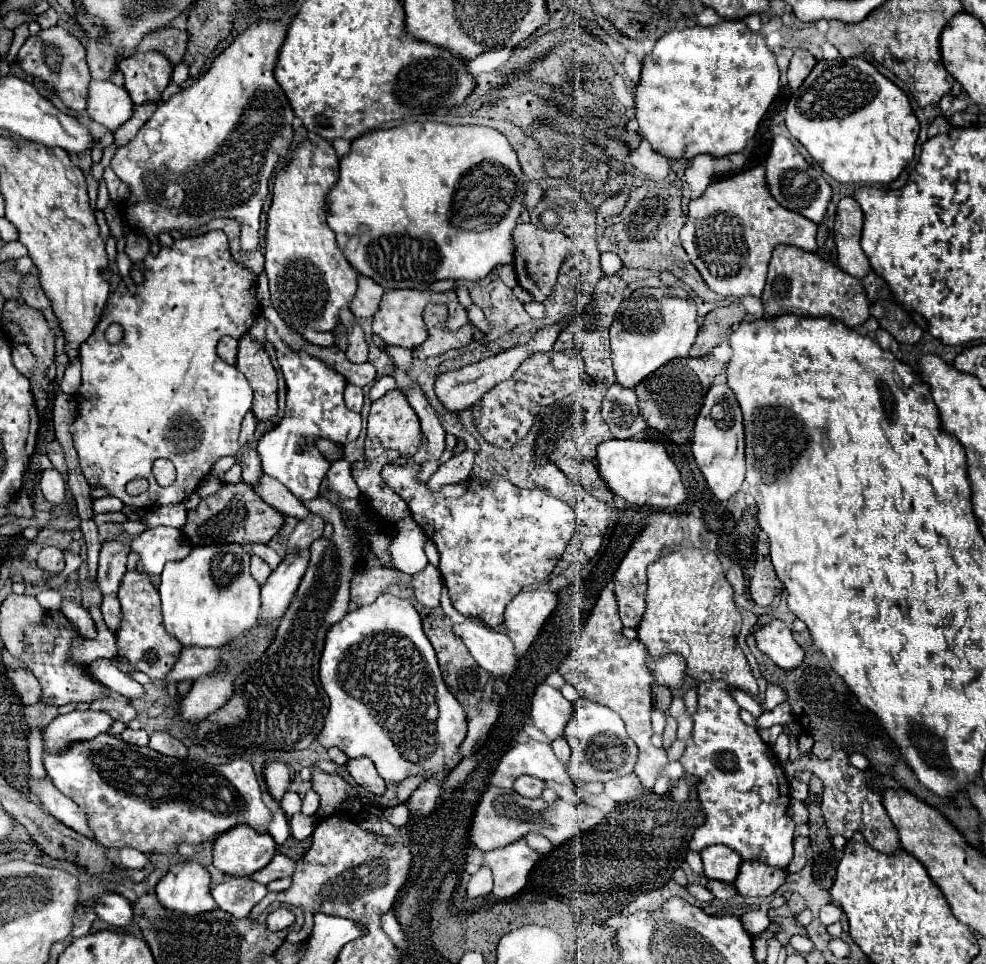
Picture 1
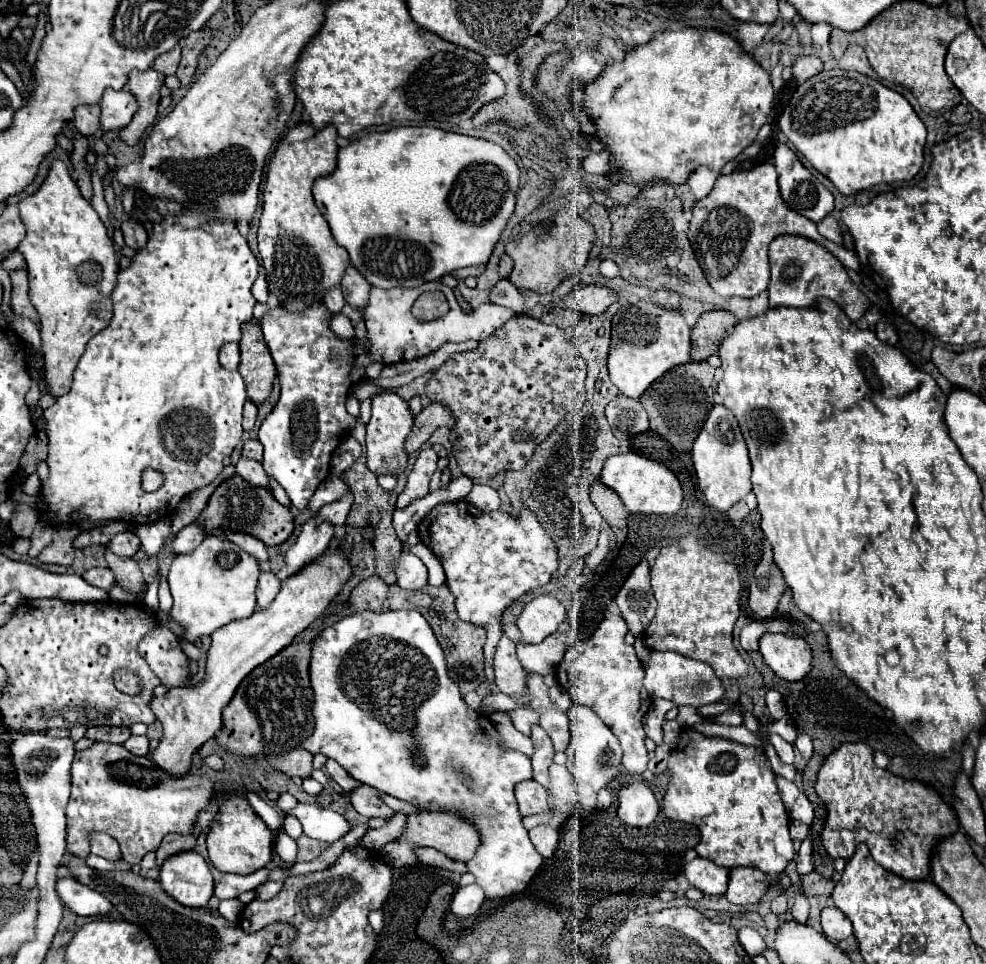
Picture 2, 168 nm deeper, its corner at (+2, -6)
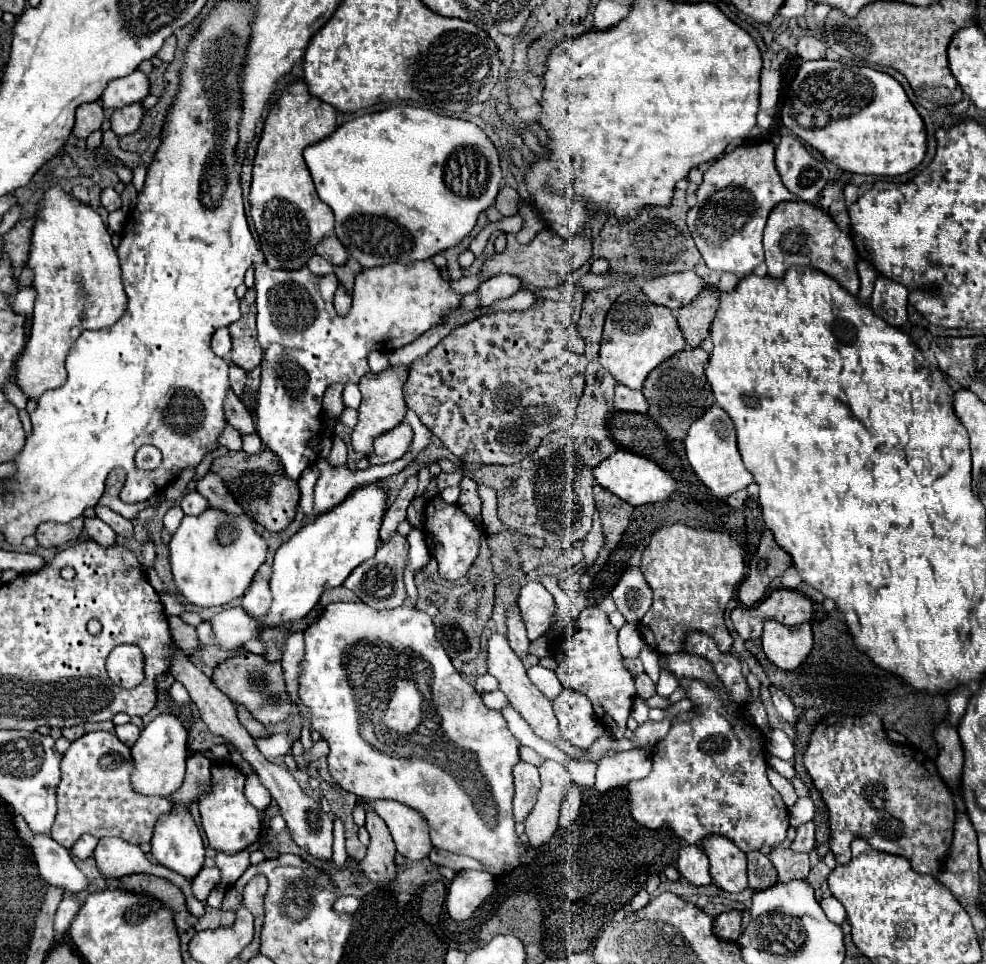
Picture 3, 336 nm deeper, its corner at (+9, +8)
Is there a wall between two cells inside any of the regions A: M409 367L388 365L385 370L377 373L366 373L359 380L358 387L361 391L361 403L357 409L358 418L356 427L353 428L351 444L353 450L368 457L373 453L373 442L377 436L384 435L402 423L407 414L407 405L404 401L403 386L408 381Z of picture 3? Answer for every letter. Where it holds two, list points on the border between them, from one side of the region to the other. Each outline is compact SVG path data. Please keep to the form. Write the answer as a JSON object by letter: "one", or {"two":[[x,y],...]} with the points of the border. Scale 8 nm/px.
{"A":"one"}

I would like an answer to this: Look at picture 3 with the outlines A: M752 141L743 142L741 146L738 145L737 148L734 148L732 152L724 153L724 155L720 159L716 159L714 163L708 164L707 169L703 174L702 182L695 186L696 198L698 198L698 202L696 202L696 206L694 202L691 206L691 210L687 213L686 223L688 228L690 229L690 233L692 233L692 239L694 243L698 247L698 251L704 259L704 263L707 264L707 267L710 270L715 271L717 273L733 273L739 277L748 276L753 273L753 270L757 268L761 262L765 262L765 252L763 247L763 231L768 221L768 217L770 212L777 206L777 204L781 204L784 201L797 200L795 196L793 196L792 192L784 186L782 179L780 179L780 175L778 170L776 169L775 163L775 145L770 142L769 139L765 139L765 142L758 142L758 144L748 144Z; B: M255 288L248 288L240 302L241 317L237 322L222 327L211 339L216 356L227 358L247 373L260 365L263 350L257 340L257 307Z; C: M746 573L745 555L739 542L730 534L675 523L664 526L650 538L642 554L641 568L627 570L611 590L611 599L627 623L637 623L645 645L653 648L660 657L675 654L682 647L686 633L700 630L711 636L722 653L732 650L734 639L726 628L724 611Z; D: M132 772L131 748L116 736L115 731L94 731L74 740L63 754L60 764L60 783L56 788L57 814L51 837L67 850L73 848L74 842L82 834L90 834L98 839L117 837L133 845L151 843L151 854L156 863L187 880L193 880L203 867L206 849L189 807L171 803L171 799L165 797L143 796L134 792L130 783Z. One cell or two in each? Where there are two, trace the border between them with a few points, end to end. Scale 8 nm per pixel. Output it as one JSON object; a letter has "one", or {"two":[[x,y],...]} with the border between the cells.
{"A":"one","B":{"two":[[228,327],[231,344],[227,357]]},"C":{"two":[[641,568],[640,571],[652,591],[652,602],[639,620],[639,623]]},"D":{"two":[[173,803],[169,810],[154,824],[151,842]]}}

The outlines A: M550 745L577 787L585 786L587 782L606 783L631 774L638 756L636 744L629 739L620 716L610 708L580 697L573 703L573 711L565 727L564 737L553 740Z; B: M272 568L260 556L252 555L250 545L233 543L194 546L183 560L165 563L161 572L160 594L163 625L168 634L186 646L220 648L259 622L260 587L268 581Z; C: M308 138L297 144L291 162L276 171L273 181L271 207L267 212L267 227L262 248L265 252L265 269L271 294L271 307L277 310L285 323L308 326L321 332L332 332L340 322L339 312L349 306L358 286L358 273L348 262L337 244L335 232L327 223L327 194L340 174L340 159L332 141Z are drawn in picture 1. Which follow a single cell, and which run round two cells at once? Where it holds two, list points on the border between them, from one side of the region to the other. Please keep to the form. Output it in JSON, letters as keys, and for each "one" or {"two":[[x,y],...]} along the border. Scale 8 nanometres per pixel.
{"A":{"two":[[564,736],[569,747],[567,767]]},"B":{"two":[[252,555],[249,558],[250,575],[259,587]]},"C":"one"}

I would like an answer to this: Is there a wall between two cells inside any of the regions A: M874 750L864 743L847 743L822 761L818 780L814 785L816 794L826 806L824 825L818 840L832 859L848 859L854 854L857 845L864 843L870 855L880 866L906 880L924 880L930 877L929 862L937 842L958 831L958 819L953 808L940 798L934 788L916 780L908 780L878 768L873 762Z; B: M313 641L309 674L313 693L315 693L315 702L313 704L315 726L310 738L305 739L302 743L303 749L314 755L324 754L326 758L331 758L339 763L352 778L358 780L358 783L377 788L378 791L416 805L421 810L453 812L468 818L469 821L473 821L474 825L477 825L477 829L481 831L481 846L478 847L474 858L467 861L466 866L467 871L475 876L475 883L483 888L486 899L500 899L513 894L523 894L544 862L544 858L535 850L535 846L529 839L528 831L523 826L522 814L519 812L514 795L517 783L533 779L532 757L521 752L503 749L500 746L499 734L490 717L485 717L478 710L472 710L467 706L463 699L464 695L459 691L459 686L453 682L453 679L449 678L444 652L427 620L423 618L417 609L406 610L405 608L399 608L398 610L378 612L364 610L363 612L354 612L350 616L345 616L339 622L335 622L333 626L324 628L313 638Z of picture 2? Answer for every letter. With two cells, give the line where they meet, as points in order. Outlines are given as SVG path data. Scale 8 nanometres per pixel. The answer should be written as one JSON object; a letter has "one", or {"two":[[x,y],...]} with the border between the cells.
{"A":"one","B":"one"}

